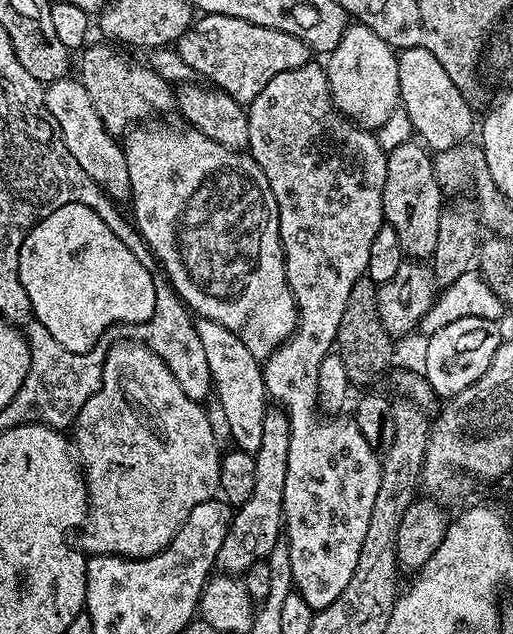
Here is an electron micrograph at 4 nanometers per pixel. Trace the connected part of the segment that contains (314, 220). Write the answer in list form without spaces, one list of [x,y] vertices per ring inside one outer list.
[[[309,63],[302,67],[294,67],[294,71],[282,71],[282,75],[274,75],[274,79],[270,79],[270,83],[266,83],[266,87],[262,87],[262,91],[258,91],[258,95],[254,95],[254,99],[249,105],[246,106],[248,110],[248,143],[246,146],[247,152],[252,154],[257,163],[262,167],[262,175],[266,175],[266,183],[270,183],[270,191],[274,191],[274,199],[278,203],[278,223],[280,224],[280,242],[284,248],[284,266],[286,267],[286,279],[288,280],[288,287],[292,292],[292,298],[296,301],[296,331],[292,336],[288,337],[282,344],[272,352],[268,358],[263,362],[262,368],[264,370],[264,386],[268,392],[269,398],[273,402],[282,403],[282,408],[288,414],[288,421],[292,425],[290,427],[290,455],[288,456],[288,470],[286,471],[286,491],[284,492],[284,528],[282,530],[283,536],[288,542],[288,550],[290,551],[290,571],[292,572],[292,584],[295,592],[302,595],[302,599],[306,599],[306,603],[310,603],[313,611],[319,611],[330,607],[330,603],[334,603],[334,599],[338,599],[338,595],[342,595],[342,591],[346,591],[346,583],[350,583],[350,578],[354,575],[354,567],[358,567],[358,555],[362,552],[362,542],[366,540],[366,531],[370,528],[370,511],[374,511],[374,495],[378,495],[378,483],[380,482],[380,462],[381,458],[378,456],[377,450],[370,447],[370,443],[366,443],[366,438],[362,435],[362,431],[358,431],[358,423],[351,416],[336,415],[331,419],[324,419],[328,421],[319,421],[316,418],[318,414],[318,367],[326,364],[324,352],[329,348],[333,348],[336,336],[338,335],[338,325],[341,322],[342,311],[345,310],[346,299],[349,298],[350,289],[354,283],[368,272],[368,264],[370,263],[370,246],[374,244],[374,235],[378,235],[378,231],[386,224],[384,220],[384,184],[386,183],[386,163],[388,162],[388,155],[386,150],[381,147],[376,138],[375,132],[371,129],[361,129],[359,125],[355,125],[350,118],[344,116],[339,109],[336,108],[332,102],[332,92],[330,91],[330,83],[328,82],[328,71],[323,64],[315,65]]]

